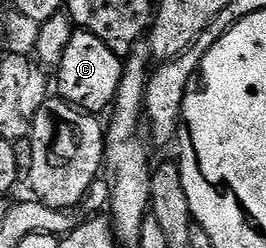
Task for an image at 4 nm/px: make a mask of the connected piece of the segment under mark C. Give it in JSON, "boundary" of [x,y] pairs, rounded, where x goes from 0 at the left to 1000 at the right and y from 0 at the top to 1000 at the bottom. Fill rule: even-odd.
{"boundary":[[[274,121],[263,181],[248,181],[248,214],[233,214],[233,246],[203,302],[203,335],[226,347],[222,395],[244,415],[297,431],[335,456],[402,452],[432,419],[436,379],[466,306],[470,242],[421,210],[342,125]]]}

